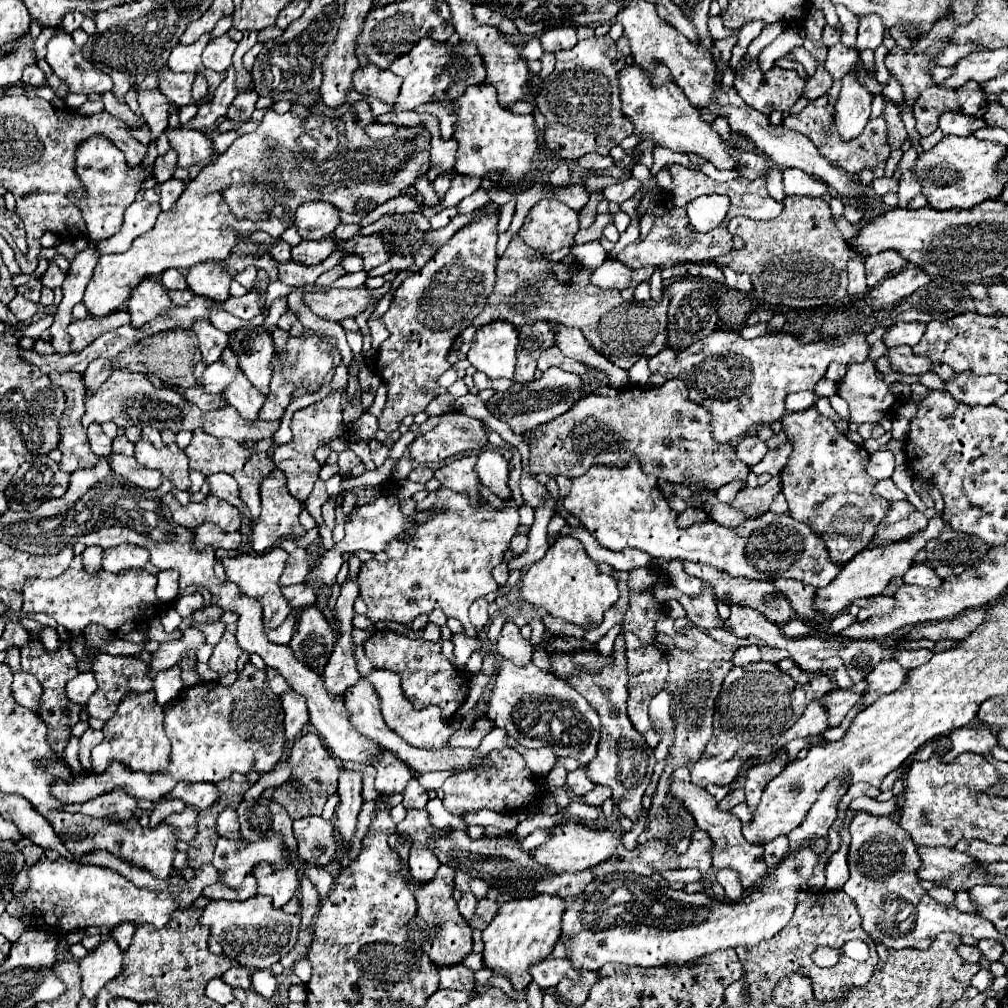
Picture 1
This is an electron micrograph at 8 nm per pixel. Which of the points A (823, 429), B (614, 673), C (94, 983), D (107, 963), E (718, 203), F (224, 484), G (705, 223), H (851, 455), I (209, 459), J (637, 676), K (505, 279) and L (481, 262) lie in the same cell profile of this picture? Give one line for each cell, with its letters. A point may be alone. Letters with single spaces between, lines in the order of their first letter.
A H
B
C D
E G
F
I
J
K
L

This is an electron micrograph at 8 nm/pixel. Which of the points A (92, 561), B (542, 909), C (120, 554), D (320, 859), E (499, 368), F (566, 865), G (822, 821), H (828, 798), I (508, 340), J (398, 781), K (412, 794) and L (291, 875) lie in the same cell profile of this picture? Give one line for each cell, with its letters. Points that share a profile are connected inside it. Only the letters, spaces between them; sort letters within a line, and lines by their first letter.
A
B
C
D
E I
F
G H
J
K
L

